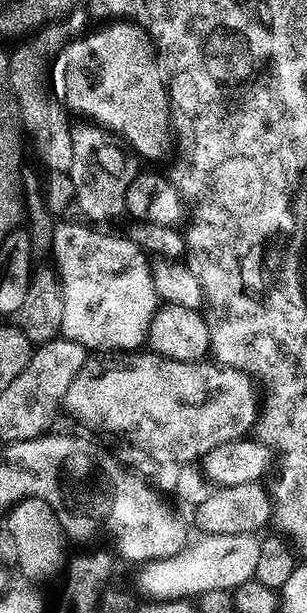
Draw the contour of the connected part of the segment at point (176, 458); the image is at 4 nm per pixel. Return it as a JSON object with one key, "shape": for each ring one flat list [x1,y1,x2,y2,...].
{"shape":[[144,353,129,354,128,363,123,363,120,357,89,358,66,393,63,402,66,411,88,427,101,427,104,431,125,435,130,442,149,451,160,463,175,465,195,464,203,460,210,449,218,449,218,445,226,445,226,441,245,438,255,428,258,403,256,407,257,384,253,376,212,361,187,363,151,353,140,354]]}

